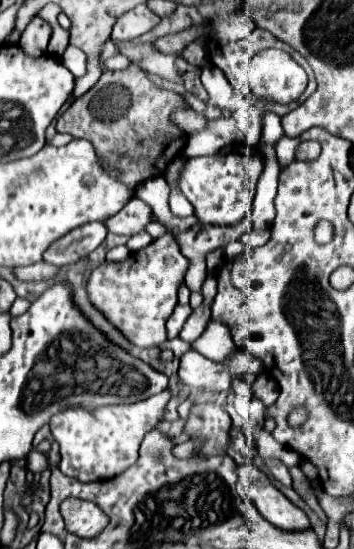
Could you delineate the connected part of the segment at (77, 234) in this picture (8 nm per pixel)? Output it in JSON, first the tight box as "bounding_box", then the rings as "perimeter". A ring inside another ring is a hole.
{"bounding_box":[44,222,108,266],"perimeter":[[[90,222],[80,228],[74,228],[72,232],[64,234],[48,246],[48,250],[44,252],[44,260],[54,266],[74,264],[80,258],[88,256],[92,250],[96,250],[104,242],[106,232],[108,230],[104,222]]]}

